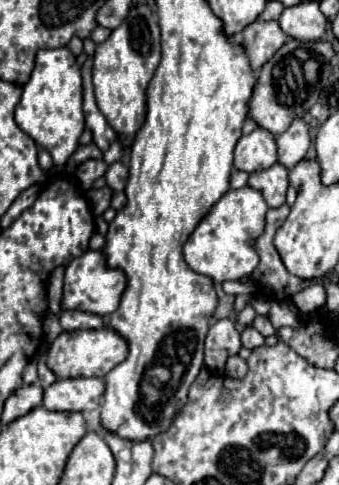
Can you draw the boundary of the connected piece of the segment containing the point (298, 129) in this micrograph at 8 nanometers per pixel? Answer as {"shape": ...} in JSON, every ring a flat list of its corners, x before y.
{"shape":[[294,120,286,132,276,138,278,144,278,162,286,168,296,166,310,148,308,124,304,120]]}

